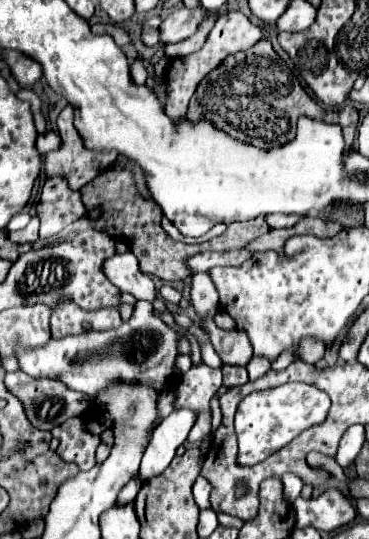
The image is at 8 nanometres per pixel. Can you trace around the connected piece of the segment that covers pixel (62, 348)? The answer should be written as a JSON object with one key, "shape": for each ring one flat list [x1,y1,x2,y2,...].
{"shape":[[137,301,137,309,131,319,111,331,85,331,81,335,69,335,51,339,35,349,19,349,19,369,33,377,59,379,67,387,81,391,89,397,97,397,113,383,141,383,161,393,165,379,173,373,177,361,177,345,183,339,179,331,163,323,151,309,151,303]]}

